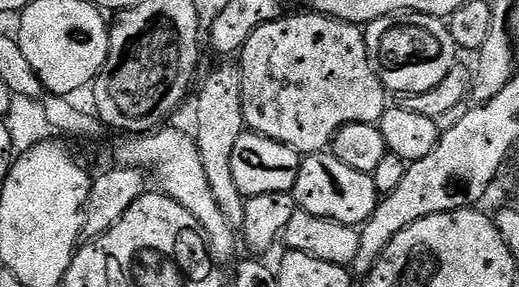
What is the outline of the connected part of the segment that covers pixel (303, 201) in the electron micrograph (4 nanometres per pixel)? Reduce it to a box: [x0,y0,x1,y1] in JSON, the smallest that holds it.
[291,150,382,226]

